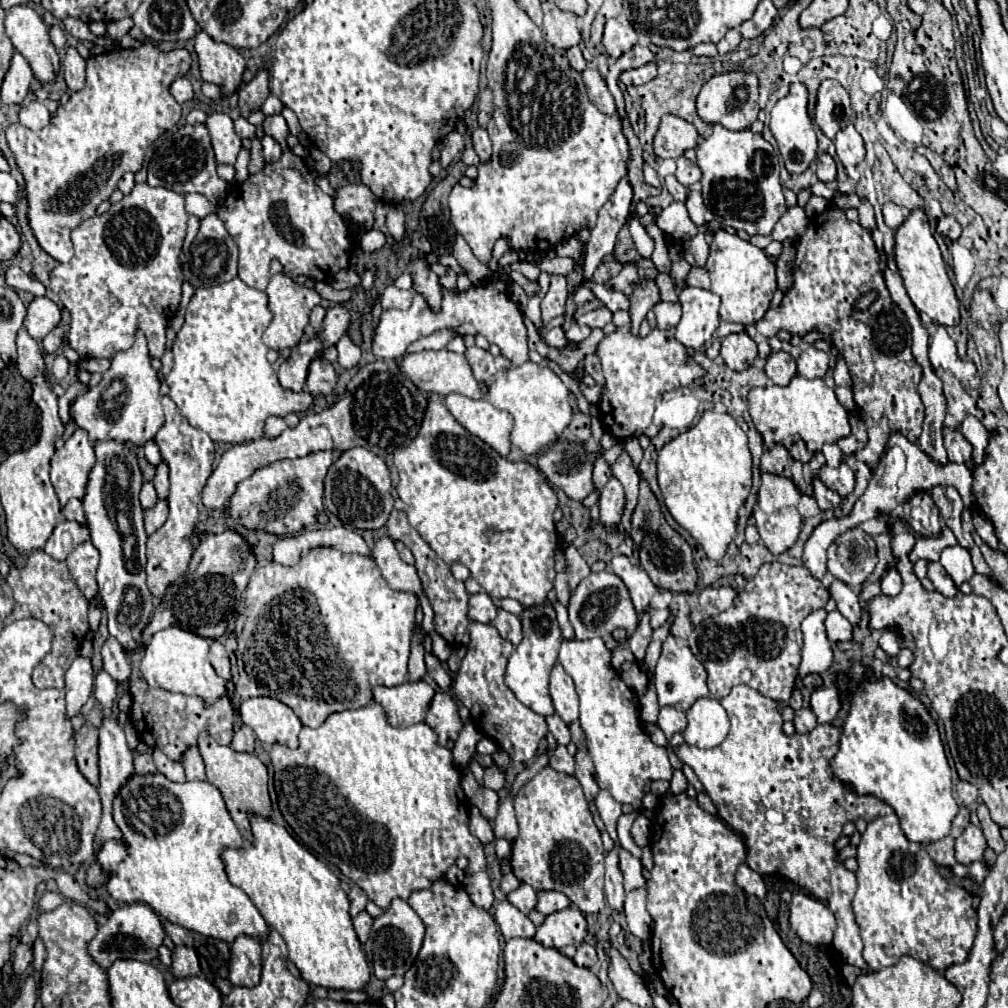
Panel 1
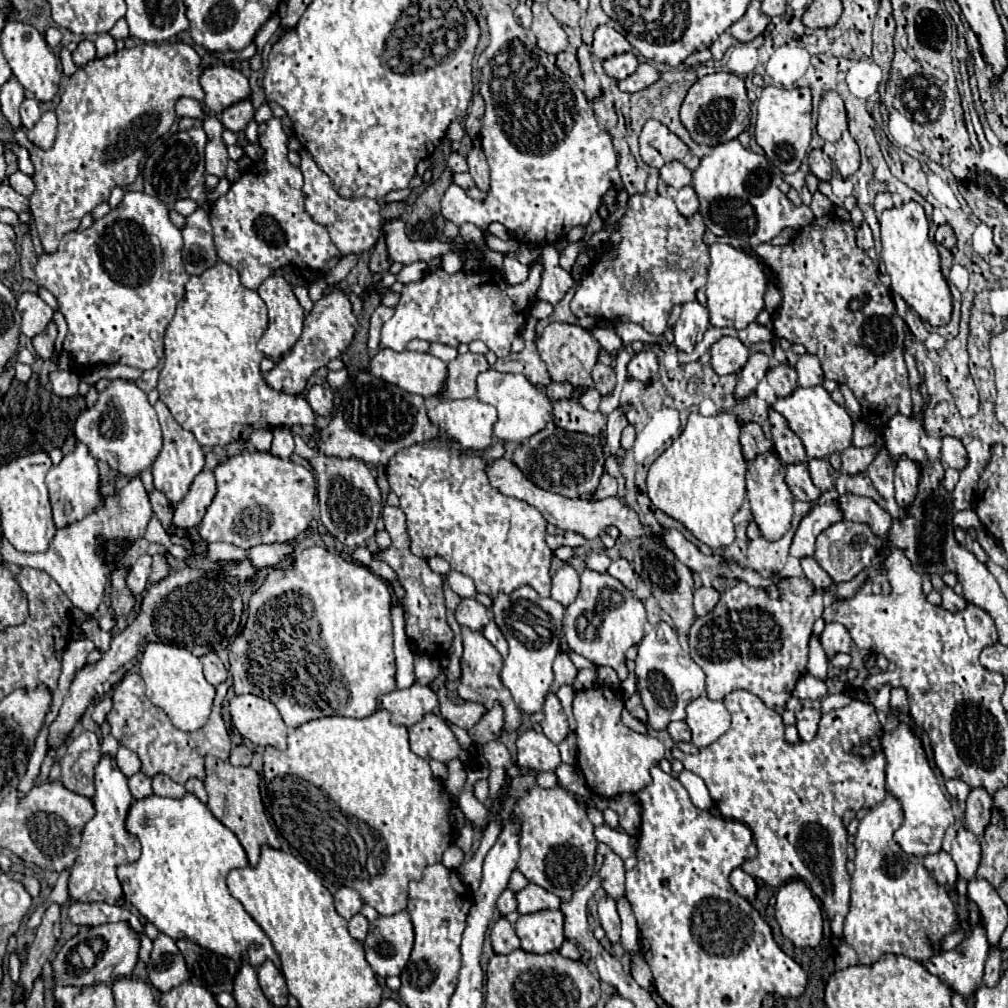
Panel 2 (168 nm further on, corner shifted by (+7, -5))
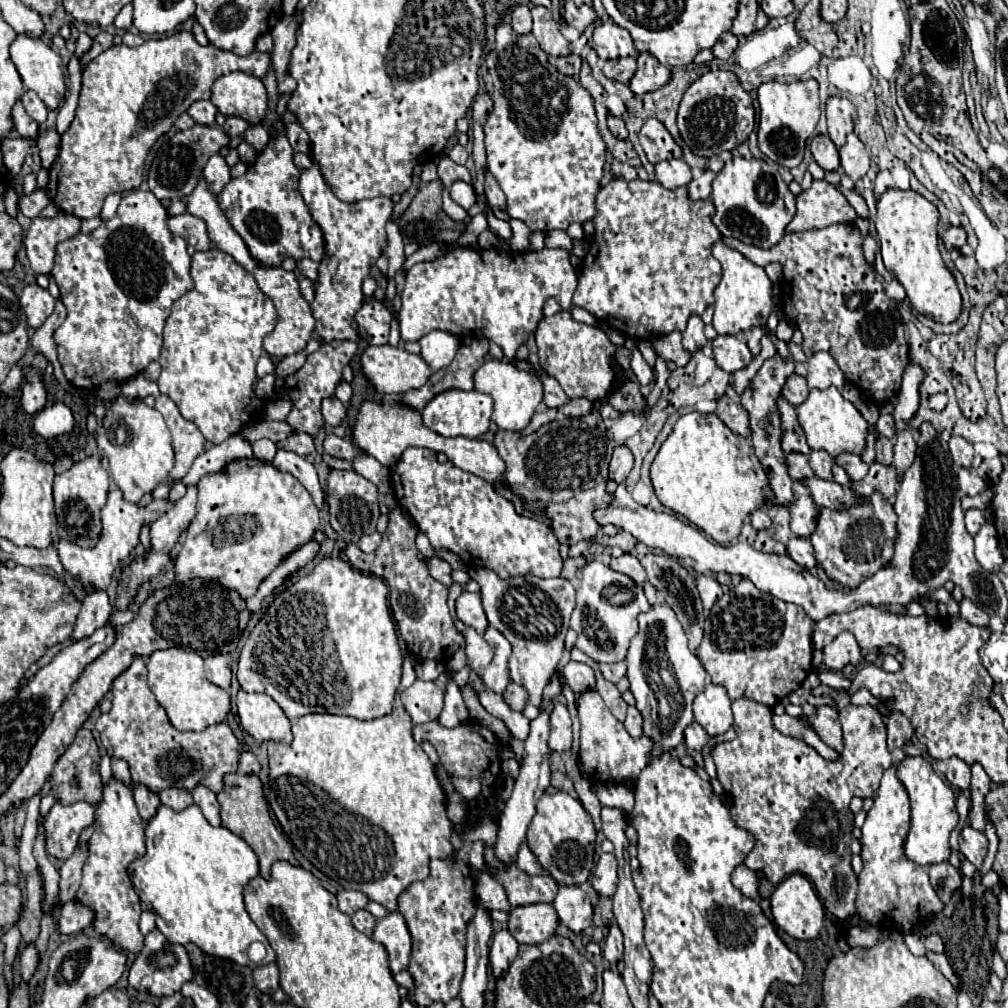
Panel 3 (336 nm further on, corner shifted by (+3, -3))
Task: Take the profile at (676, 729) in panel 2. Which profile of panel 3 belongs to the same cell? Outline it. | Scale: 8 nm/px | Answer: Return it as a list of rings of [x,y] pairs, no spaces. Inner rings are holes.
[[[694,721],[692,725],[686,727],[686,733],[684,733],[684,741],[688,745],[688,749],[694,749],[694,751],[700,751],[708,741],[710,741],[710,735]]]

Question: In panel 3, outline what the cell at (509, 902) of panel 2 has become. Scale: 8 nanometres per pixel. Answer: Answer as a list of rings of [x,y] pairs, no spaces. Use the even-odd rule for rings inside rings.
[[[480,871],[476,875],[476,899],[484,909],[500,909],[500,911],[510,911],[508,897],[504,893],[504,887],[486,871]]]

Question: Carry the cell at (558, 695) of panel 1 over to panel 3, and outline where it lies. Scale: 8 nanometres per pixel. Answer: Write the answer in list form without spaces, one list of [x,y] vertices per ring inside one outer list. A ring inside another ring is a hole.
[[[556,703],[552,715],[550,715],[550,737],[548,737],[548,747],[552,751],[558,751],[558,753],[564,753],[564,751],[570,751],[570,745],[572,745],[572,719],[568,715],[568,709],[566,705],[562,703]]]

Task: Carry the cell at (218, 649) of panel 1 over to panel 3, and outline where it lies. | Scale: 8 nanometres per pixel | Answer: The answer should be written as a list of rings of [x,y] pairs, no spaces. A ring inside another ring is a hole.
[[[222,655],[206,657],[204,663],[206,663],[206,679],[222,689],[228,689],[232,679],[230,663]]]

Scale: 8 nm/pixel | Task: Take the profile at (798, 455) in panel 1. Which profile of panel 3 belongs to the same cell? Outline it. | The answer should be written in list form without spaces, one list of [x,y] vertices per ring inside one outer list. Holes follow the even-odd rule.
[[[778,399],[778,409],[780,409],[780,417],[782,417],[782,431],[784,431],[784,439],[782,439],[782,451],[784,453],[804,453],[810,455],[810,447],[806,443],[806,435],[798,423],[798,415],[796,409],[784,399]]]

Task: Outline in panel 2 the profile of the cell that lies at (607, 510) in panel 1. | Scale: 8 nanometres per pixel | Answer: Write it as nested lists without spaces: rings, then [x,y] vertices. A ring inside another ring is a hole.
[[[604,473],[602,475],[602,479],[600,479],[600,485],[598,485],[598,489],[596,489],[596,497],[598,499],[608,499],[608,497],[614,497],[616,495],[616,481],[614,481],[614,477],[610,477],[608,473]]]

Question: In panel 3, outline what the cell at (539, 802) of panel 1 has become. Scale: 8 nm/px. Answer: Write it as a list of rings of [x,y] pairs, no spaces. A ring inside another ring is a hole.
[[[564,791],[554,795],[544,793],[536,803],[536,815],[532,817],[526,835],[530,849],[538,857],[538,863],[556,879],[558,885],[580,885],[588,881],[594,867],[596,829],[592,825],[592,817],[584,811],[578,799]]]

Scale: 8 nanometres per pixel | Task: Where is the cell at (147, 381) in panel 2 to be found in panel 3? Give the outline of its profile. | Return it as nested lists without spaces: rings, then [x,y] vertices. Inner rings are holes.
[[[138,373],[136,377],[128,379],[122,385],[122,395],[126,395],[126,397],[146,397],[146,395],[158,397],[160,391],[158,391],[158,385],[154,381],[146,381],[144,375]]]

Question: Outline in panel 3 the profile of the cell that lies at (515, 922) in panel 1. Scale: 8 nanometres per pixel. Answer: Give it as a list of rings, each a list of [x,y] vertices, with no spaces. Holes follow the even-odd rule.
[[[508,929],[498,931],[490,945],[490,967],[496,979],[502,979],[506,975],[506,969],[510,967],[512,959],[516,959],[516,953],[518,953],[518,943],[508,933]]]

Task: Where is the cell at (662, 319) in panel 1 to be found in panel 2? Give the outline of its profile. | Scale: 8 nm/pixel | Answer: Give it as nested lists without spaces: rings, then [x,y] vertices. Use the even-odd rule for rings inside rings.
[[[632,195],[628,201],[628,211],[620,219],[622,243],[604,247],[598,261],[594,261],[590,273],[582,279],[576,295],[572,297],[570,303],[572,313],[576,317],[584,317],[584,315],[604,317],[614,325],[622,321],[632,321],[632,323],[640,323],[652,335],[662,335],[668,325],[672,307],[676,303],[694,301],[698,287],[706,283],[706,267],[710,257],[708,257],[708,247],[702,241],[704,229],[706,227],[700,213],[684,219],[678,213],[674,201],[664,195],[658,195],[654,199],[648,195]]]

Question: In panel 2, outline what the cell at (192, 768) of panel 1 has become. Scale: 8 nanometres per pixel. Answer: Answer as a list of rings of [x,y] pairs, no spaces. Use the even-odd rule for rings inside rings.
[[[192,777],[192,779],[188,779],[188,781],[186,781],[186,785],[184,785],[184,787],[186,787],[186,791],[194,793],[200,801],[204,801],[204,803],[206,803],[206,799],[208,799],[208,797],[206,797],[206,791],[204,791],[204,783],[202,783],[200,779]]]

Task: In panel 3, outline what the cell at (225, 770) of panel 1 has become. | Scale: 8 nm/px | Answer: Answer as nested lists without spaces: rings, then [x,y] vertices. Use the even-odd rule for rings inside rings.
[[[240,773],[226,775],[224,789],[222,789],[222,793],[218,793],[218,803],[222,807],[222,811],[220,811],[222,825],[226,829],[230,829],[234,835],[240,835],[254,849],[254,853],[260,859],[260,875],[264,879],[270,879],[270,867],[274,861],[288,861],[292,865],[298,865],[298,861],[292,853],[290,841],[276,829],[276,825],[270,817],[268,803],[264,799],[262,783],[260,783],[258,775],[240,775]]]

